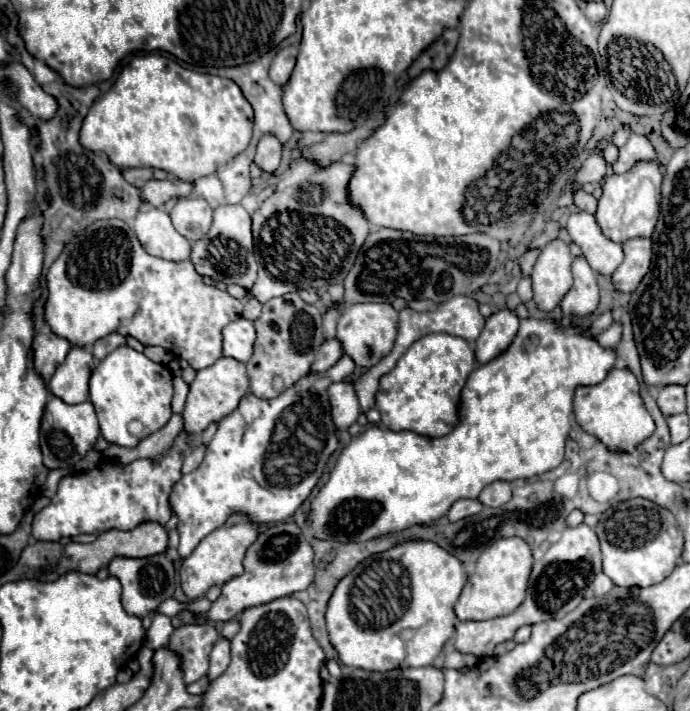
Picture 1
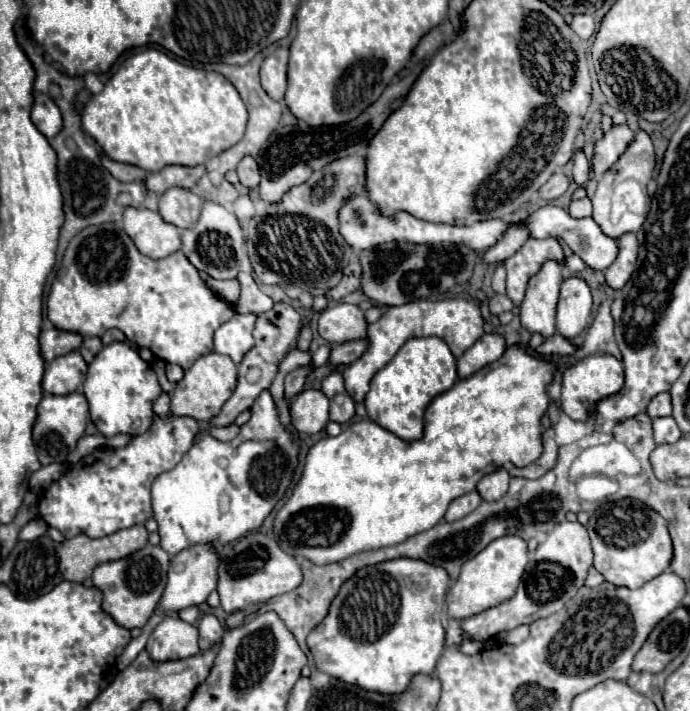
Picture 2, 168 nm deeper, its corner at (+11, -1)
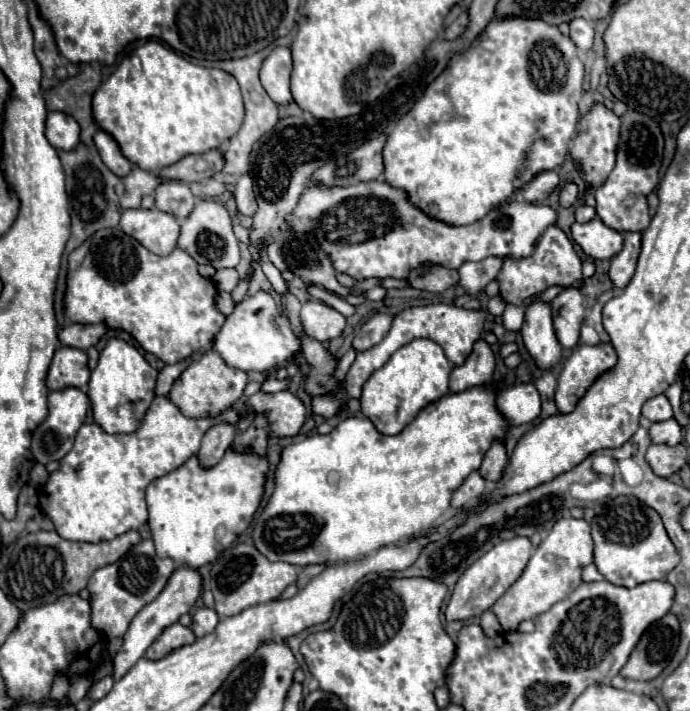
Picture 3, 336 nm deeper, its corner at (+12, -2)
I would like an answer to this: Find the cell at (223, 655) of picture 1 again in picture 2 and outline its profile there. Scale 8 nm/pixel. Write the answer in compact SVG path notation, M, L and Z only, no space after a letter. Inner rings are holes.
M205 614L199 620L199 648L205 652L211 644L217 644L223 636L223 626L213 614Z

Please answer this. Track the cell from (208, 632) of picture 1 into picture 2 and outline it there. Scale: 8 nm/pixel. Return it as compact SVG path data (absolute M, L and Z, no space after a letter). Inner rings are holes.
M165 616L147 640L145 650L155 662L179 660L199 652L199 632L179 616Z

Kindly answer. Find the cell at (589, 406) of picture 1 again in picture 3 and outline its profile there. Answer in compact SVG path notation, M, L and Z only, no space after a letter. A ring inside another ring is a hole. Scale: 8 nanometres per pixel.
M610 343L598 347L586 347L572 351L564 361L556 387L556 407L560 413L572 413L576 403L586 395L592 383L616 365L616 351Z

